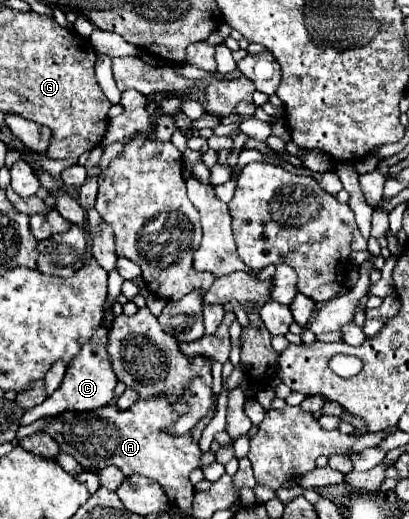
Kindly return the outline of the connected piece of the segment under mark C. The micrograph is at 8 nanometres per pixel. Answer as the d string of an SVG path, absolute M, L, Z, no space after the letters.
M104 326L96 328L90 340L82 340L80 352L68 364L68 370L66 370L66 376L64 376L64 382L60 384L60 388L52 396L48 396L42 404L38 404L36 408L26 410L22 416L22 424L32 424L38 418L54 416L54 414L60 414L62 410L86 412L86 410L98 410L98 408L110 404L114 398L114 388L118 384L118 378L112 370L112 362L106 352L106 344L108 344L108 330Z

